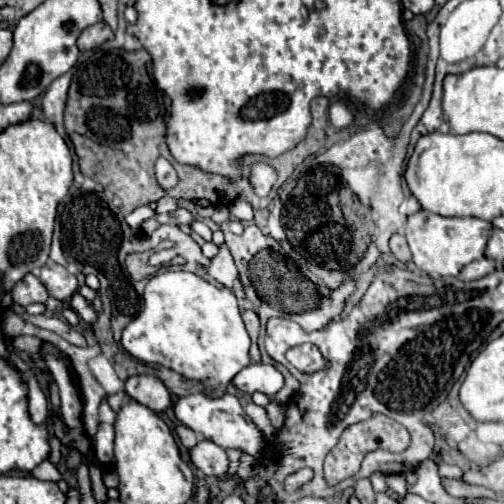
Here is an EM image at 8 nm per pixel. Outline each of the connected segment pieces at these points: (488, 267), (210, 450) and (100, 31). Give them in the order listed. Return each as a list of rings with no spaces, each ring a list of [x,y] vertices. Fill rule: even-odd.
[[[481,258],[481,260],[475,260],[475,262],[467,264],[463,268],[463,272],[459,272],[459,278],[461,280],[479,280],[479,278],[491,274],[493,270],[495,270],[495,260]]]
[[[201,440],[193,450],[191,450],[191,460],[193,464],[205,474],[213,476],[217,480],[231,480],[229,472],[229,458],[223,448],[209,440]]]
[[[101,20],[101,22],[97,22],[97,24],[93,24],[81,32],[77,46],[79,46],[79,50],[91,50],[91,48],[101,46],[103,42],[107,42],[111,38],[113,38],[113,30],[109,28],[107,22]]]

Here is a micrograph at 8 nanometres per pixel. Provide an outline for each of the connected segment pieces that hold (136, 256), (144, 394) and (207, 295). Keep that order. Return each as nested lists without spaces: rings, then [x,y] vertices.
[[[155,250],[133,252],[133,254],[127,256],[127,270],[129,270],[129,274],[131,274],[133,280],[143,280],[143,278],[155,274],[155,268],[151,268],[151,266],[147,264],[147,260],[149,260],[149,256],[151,256],[153,252],[155,252]]]
[[[131,376],[125,382],[125,392],[153,412],[165,412],[173,404],[171,392],[157,376]]]
[[[167,270],[149,280],[143,303],[141,314],[123,330],[121,338],[131,356],[203,382],[207,396],[223,396],[235,374],[251,364],[249,334],[229,288],[215,288],[191,272]]]

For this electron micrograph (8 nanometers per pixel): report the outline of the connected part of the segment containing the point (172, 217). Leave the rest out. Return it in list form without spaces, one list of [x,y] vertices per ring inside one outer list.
[[[177,208],[175,212],[169,212],[169,214],[157,214],[155,220],[159,224],[175,224],[175,226],[181,226],[181,224],[195,222],[195,216],[189,210],[185,210],[185,208]]]

